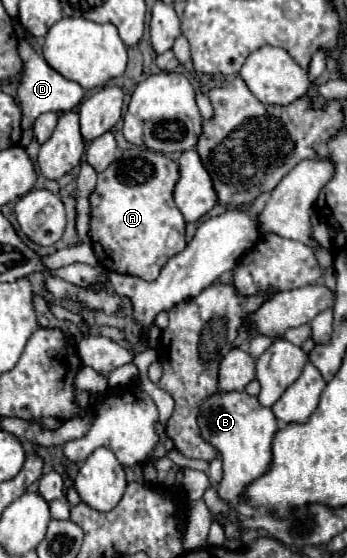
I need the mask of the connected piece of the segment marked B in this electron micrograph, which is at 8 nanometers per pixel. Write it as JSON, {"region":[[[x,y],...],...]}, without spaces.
{"region":[[[245,390],[217,392],[201,402],[197,424],[201,430],[201,438],[209,442],[223,460],[223,480],[217,486],[219,496],[233,506],[241,506],[245,486],[261,476],[261,472],[269,470],[271,440],[273,432],[279,428],[275,414],[271,412],[271,408],[261,406],[259,400],[255,396],[249,396]]]}

